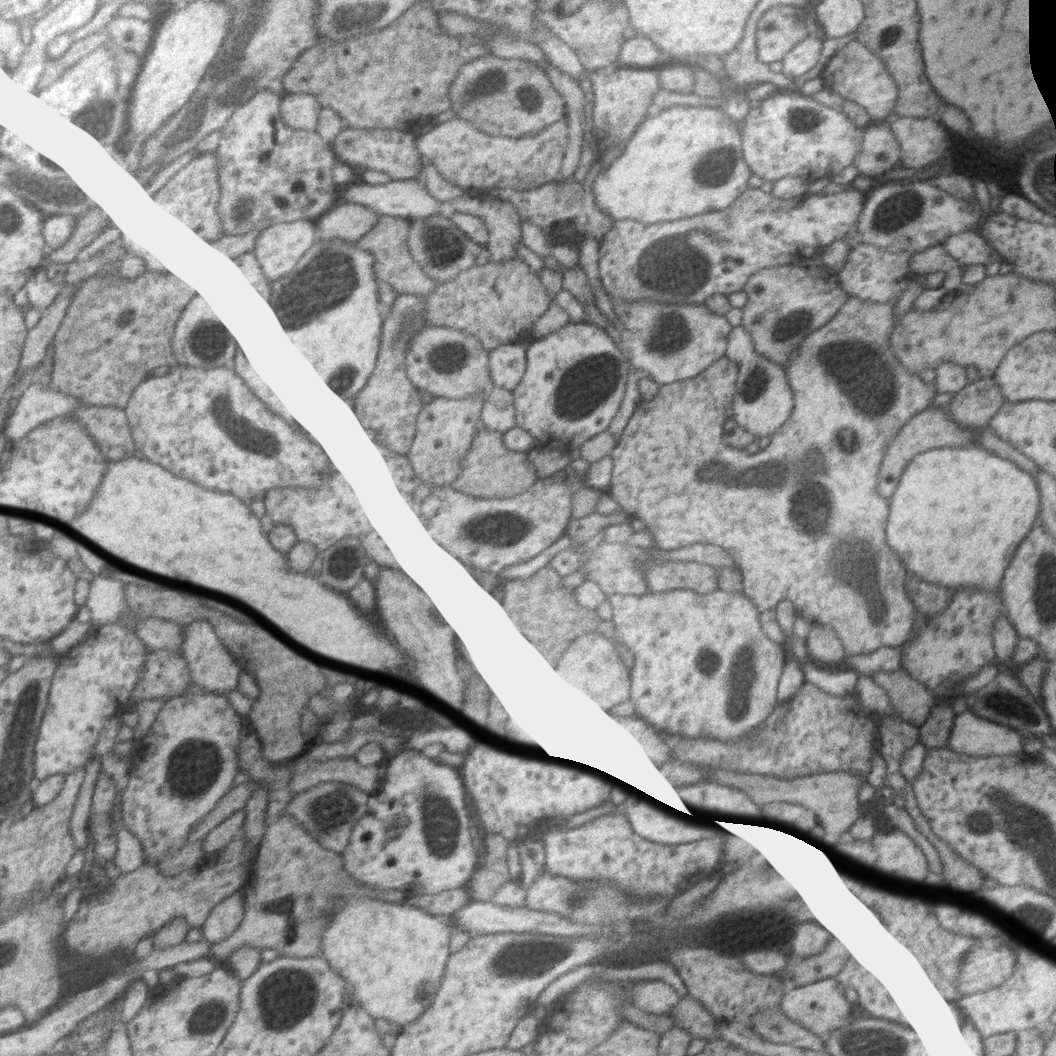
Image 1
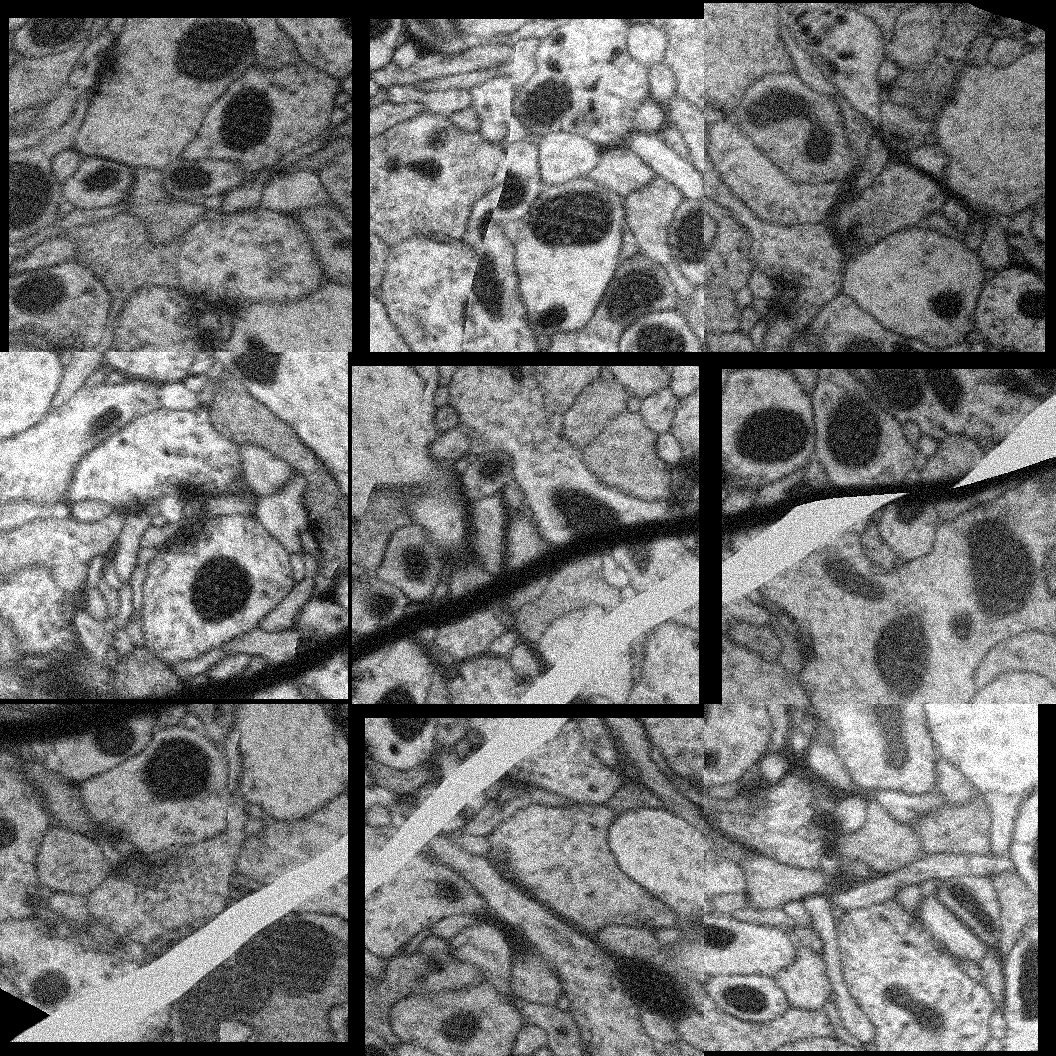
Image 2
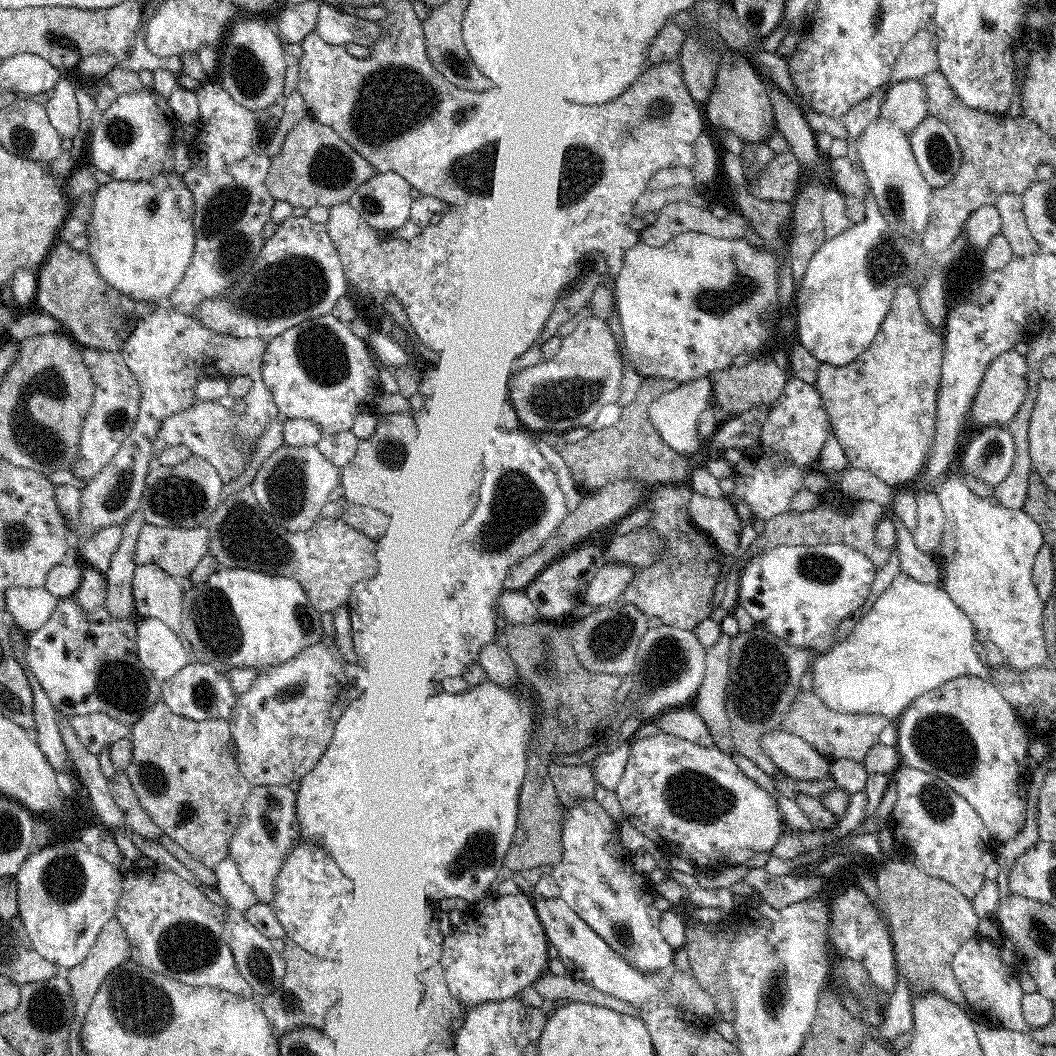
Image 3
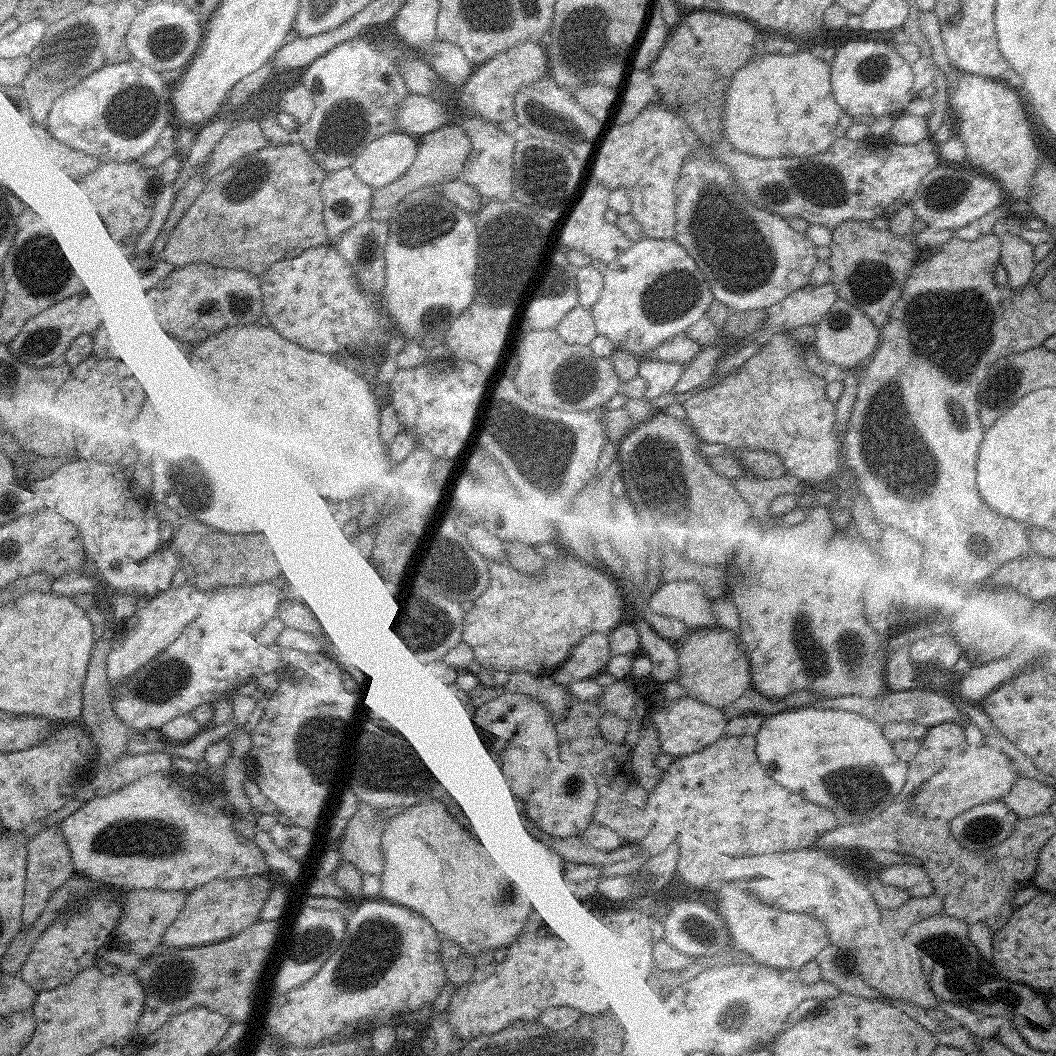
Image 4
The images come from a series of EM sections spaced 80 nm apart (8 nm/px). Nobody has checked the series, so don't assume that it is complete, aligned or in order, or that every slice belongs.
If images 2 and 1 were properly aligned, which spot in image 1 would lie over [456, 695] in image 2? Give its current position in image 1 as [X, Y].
[486, 785]

